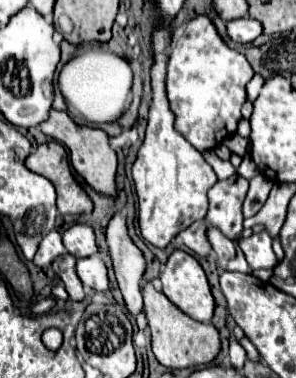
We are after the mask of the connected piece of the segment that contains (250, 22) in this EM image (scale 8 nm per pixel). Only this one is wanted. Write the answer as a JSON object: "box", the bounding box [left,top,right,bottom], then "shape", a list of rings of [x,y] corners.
{"box":[226,17,262,43],"shape":[[[242,17],[242,19],[234,19],[230,23],[226,23],[228,27],[228,35],[236,41],[236,43],[252,43],[256,37],[262,35],[262,23],[258,23],[252,17]]]}

